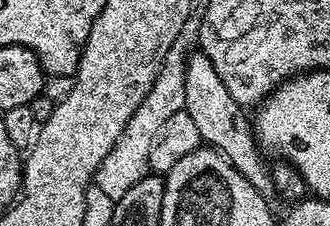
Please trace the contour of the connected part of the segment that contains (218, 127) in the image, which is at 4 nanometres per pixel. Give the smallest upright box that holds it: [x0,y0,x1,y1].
[183,50,272,194]

